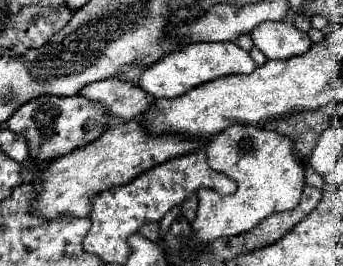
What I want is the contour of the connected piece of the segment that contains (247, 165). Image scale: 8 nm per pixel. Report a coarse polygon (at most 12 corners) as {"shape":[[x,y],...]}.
{"shape":[[228,127],[208,165],[236,193],[198,189],[196,243],[246,233],[294,209],[304,163],[294,141]]}

